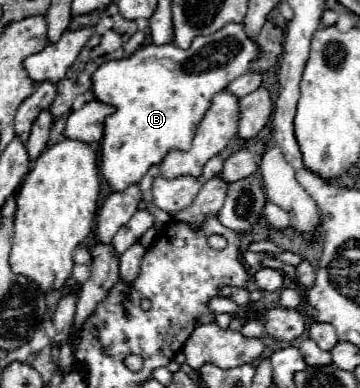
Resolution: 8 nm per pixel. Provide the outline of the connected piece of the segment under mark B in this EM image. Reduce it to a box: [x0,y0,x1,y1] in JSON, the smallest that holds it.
[91,24,259,192]

